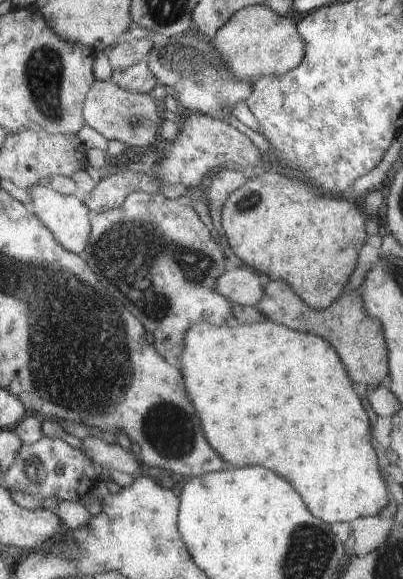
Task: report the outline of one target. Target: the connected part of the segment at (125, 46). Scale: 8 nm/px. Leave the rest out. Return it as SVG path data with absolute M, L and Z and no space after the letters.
M127 34L117 45L104 52L110 59L114 71L128 70L131 66L146 61L147 55L154 49L155 41L149 38L137 38Z

